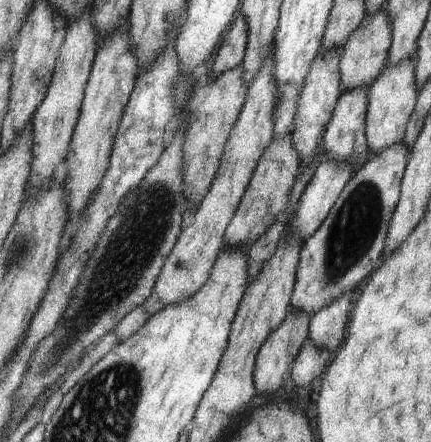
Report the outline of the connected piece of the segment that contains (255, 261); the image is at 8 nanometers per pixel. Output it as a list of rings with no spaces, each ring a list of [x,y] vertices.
[[[274,220],[272,226],[250,246],[246,254],[248,256],[248,282],[246,282],[246,286],[256,279],[264,264],[274,256],[276,246],[284,230],[285,225],[282,221]]]

